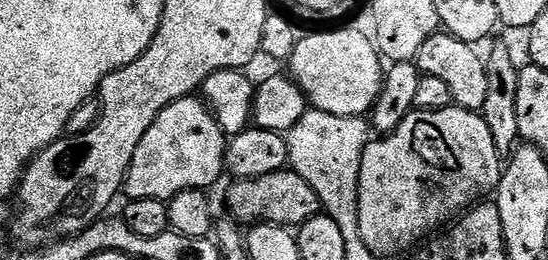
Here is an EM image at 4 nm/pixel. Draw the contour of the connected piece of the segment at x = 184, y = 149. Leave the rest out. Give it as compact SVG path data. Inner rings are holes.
M192 96L182 98L169 108L165 108L153 120L153 128L145 132L141 144L137 144L137 152L133 152L133 160L127 169L127 175L123 181L122 193L130 200L161 200L168 203L177 192L186 190L206 191L222 174L225 174L227 160L228 135L224 134L221 124L211 112L211 107L203 101L202 97Z

